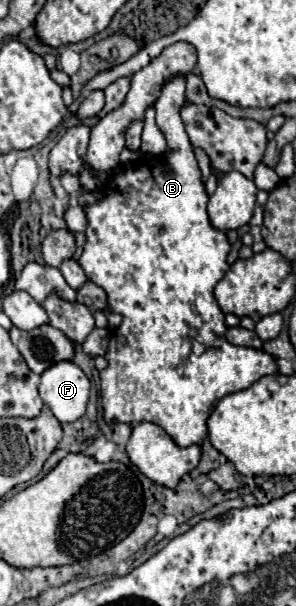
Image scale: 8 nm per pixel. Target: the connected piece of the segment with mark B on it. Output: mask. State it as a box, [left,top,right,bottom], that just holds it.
[80,76,276,446]

